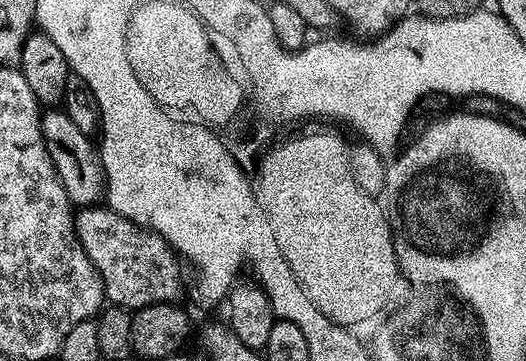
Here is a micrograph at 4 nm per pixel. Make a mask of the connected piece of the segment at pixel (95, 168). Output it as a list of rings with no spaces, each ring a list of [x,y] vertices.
[[[48,109],[41,114],[40,125],[42,137],[46,141],[46,149],[50,153],[50,161],[60,178],[62,189],[66,189],[66,197],[77,208],[91,207],[101,202],[105,194],[104,166],[100,163],[100,152],[97,144],[70,117],[63,109]]]

